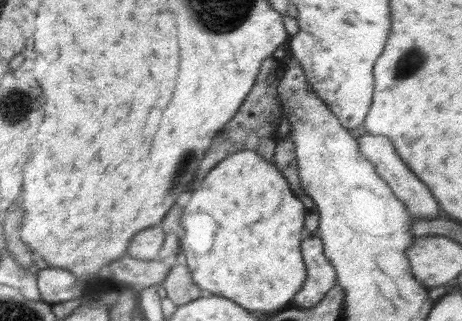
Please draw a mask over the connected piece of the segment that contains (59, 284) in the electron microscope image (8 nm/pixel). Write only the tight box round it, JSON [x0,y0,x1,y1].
[35,267,84,305]

